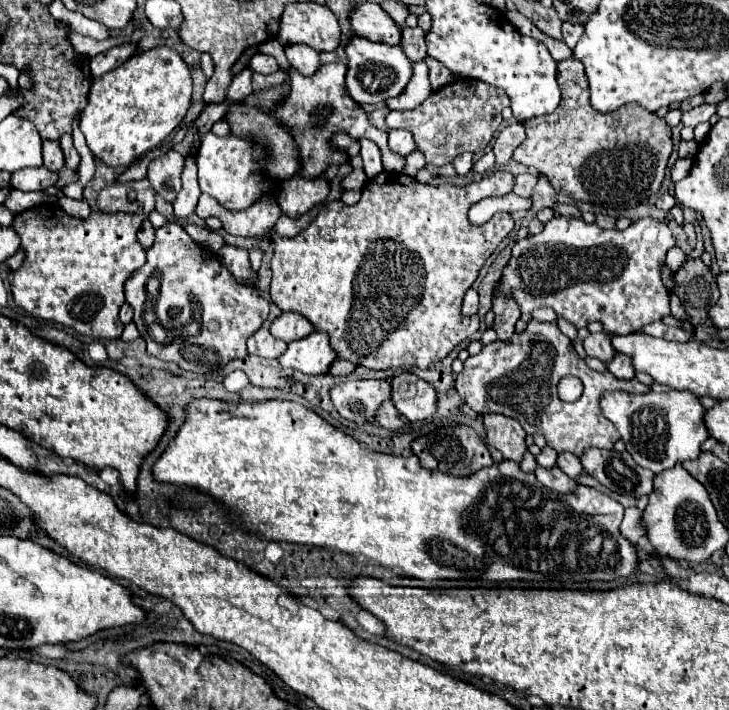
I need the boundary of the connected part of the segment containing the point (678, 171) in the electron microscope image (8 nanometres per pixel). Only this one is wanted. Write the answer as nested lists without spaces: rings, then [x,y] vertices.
[[[681,159],[681,161],[677,161],[675,167],[671,169],[671,181],[673,181],[673,183],[681,181],[683,177],[687,177],[689,169],[691,169],[691,159]]]

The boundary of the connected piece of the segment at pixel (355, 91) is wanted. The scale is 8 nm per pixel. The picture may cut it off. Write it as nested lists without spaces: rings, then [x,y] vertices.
[[[351,35],[349,43],[345,45],[345,57],[347,57],[347,91],[349,95],[365,105],[365,103],[379,103],[385,101],[389,97],[397,97],[409,77],[411,77],[411,61],[407,61],[407,57],[403,57],[403,51],[399,51],[397,47],[391,45],[383,45],[383,43],[371,43],[363,37]]]

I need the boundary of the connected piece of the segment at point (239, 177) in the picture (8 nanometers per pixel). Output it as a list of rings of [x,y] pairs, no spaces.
[[[207,133],[201,141],[201,147],[195,155],[199,167],[199,187],[203,193],[217,199],[225,209],[245,209],[249,207],[263,191],[271,191],[271,185],[261,173],[261,149],[253,139],[239,139],[235,135],[217,137]]]

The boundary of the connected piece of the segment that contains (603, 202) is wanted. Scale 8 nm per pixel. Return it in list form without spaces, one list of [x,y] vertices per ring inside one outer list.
[[[565,59],[557,63],[561,103],[555,113],[547,117],[533,117],[525,121],[527,139],[513,151],[513,159],[521,165],[535,167],[541,175],[549,179],[553,189],[561,195],[571,197],[573,201],[585,201],[605,209],[627,209],[645,203],[645,189],[659,189],[665,165],[671,155],[671,129],[655,113],[647,113],[639,103],[627,103],[615,113],[595,113],[587,101],[587,77],[583,77],[583,65],[579,61]]]

